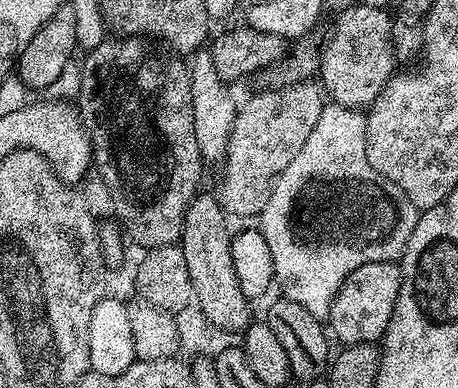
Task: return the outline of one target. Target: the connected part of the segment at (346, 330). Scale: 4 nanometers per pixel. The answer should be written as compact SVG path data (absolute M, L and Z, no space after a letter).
M371 262L362 264L362 268L354 268L330 304L326 326L331 337L344 346L359 342L379 343L392 319L399 287L400 267L396 262Z

